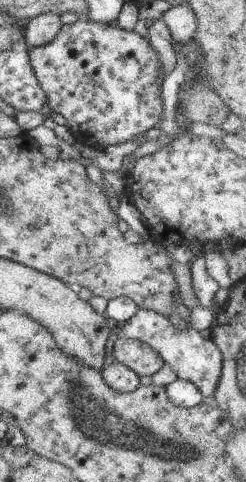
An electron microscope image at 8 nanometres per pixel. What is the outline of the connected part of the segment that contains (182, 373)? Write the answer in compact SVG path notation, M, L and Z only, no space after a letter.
M139 309L120 327L121 332L118 334L120 337L146 343L164 361L164 365L169 366L177 379L191 382L203 397L214 394L220 376L222 359L211 338L202 338L199 331L192 331L188 327L183 328L182 331L175 330L167 317L144 309Z

